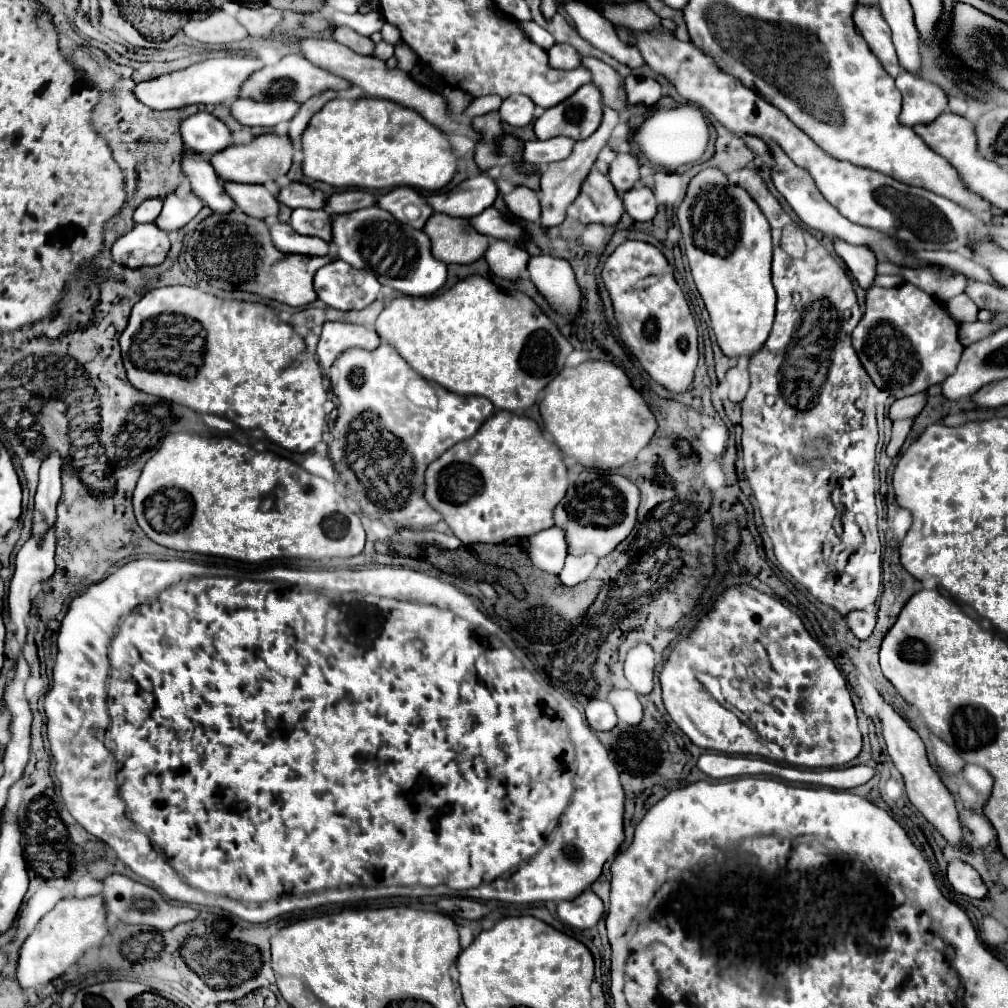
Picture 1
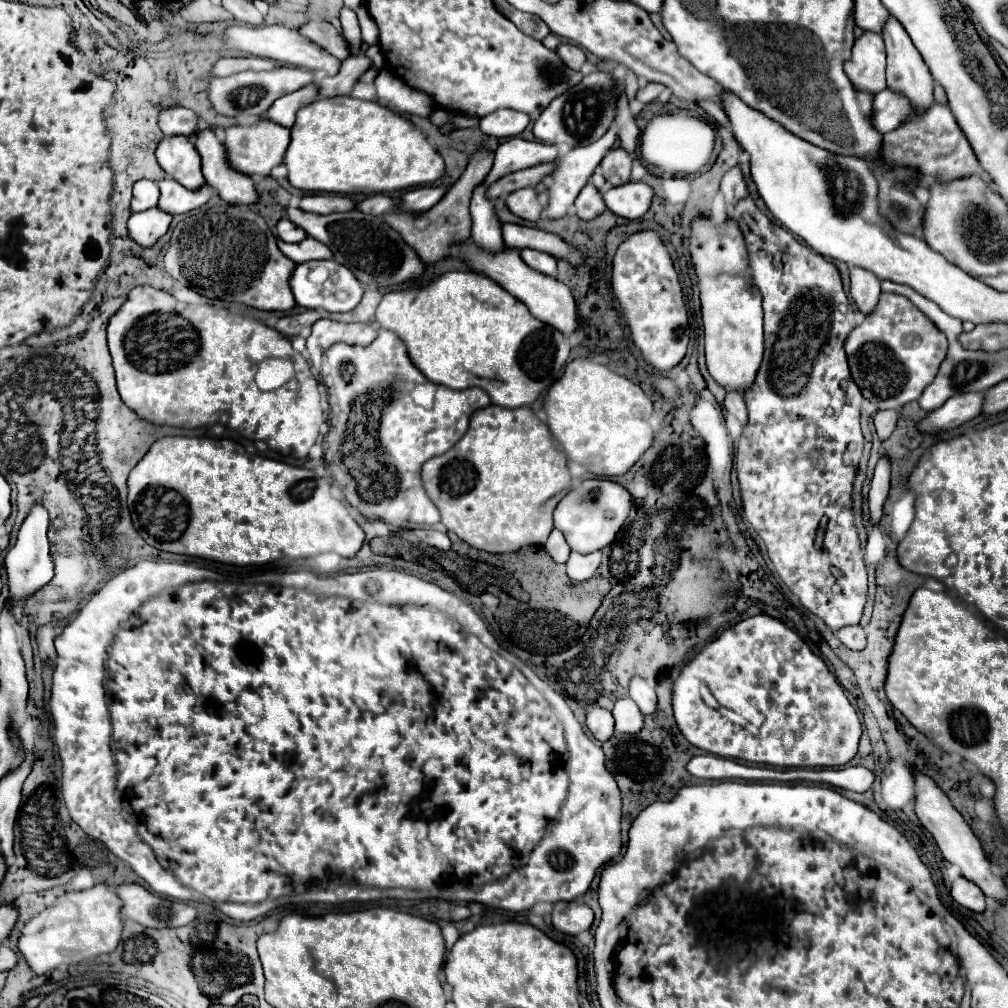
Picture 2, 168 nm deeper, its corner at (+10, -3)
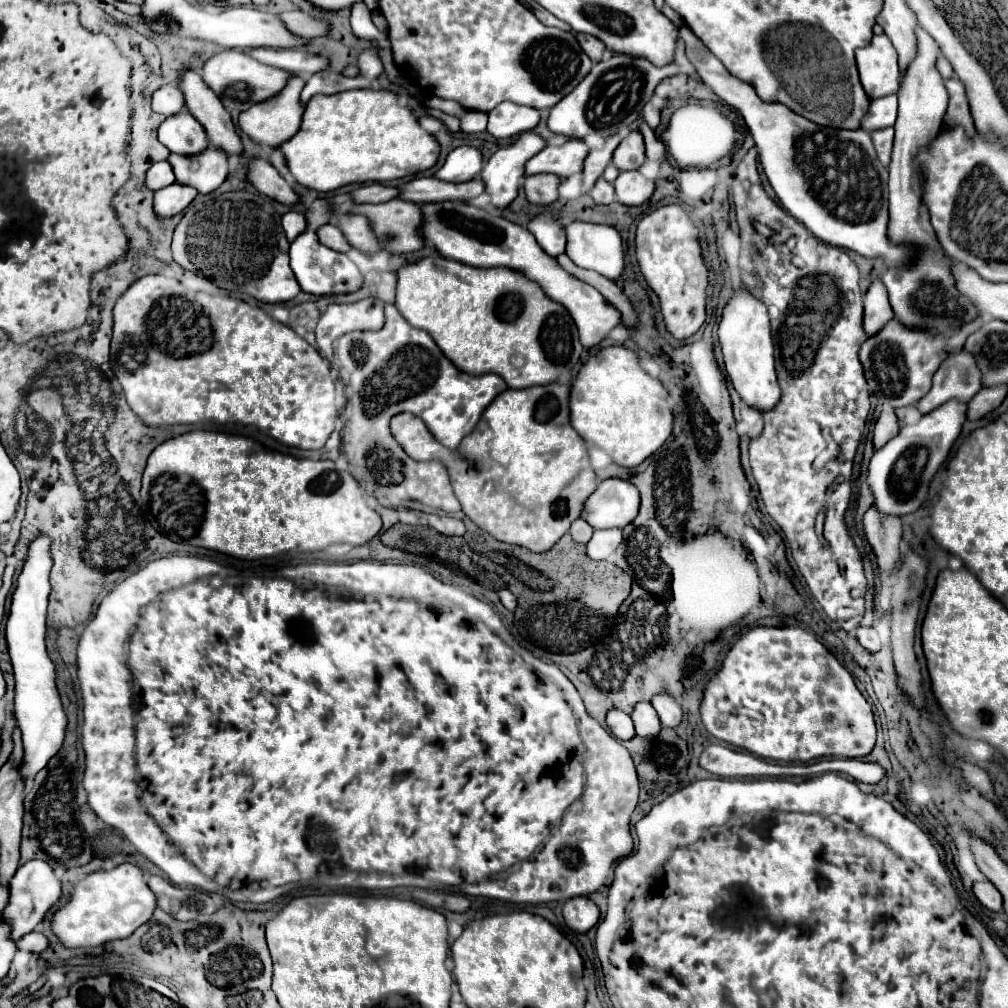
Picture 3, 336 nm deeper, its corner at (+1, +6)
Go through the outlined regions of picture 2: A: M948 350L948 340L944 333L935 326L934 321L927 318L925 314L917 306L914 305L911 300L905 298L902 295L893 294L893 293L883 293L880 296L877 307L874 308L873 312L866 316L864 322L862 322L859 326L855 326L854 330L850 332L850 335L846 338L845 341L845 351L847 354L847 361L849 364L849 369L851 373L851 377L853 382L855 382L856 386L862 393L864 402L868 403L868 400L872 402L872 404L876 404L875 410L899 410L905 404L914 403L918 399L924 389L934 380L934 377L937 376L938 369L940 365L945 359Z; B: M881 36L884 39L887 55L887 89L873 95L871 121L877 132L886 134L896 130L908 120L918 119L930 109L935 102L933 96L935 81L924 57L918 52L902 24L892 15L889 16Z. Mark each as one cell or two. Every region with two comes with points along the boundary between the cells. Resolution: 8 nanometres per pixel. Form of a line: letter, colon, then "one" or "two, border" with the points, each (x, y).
A: one
B: two, border (887, 89), (901, 94), (907, 100), (912, 111), (908, 119)

